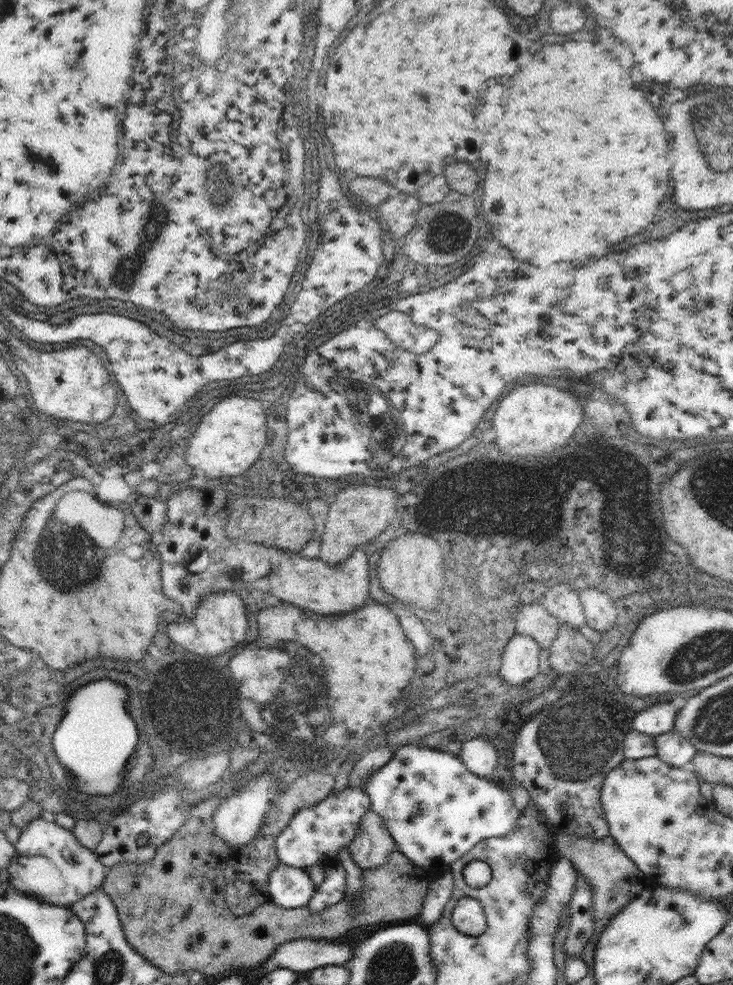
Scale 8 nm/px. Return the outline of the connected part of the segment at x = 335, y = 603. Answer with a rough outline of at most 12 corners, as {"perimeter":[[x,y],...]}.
{"perimeter":[[365,548],[331,568],[283,552],[269,594],[325,616],[369,598]]}

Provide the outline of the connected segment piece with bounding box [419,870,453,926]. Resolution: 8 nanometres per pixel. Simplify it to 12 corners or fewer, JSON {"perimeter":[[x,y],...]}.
{"perimeter":[[447,870],[431,882],[419,916],[427,926],[439,922],[451,894]]}

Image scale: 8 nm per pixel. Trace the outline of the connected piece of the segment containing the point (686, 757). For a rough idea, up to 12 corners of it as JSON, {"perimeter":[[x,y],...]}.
{"perimeter":[[679,732],[655,736],[655,756],[687,768],[697,752]]}

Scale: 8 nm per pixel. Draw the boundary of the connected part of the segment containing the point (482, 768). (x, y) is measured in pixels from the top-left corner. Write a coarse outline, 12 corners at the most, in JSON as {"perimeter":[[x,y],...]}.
{"perimeter":[[481,738],[461,746],[463,766],[489,778],[497,764],[493,746]]}

